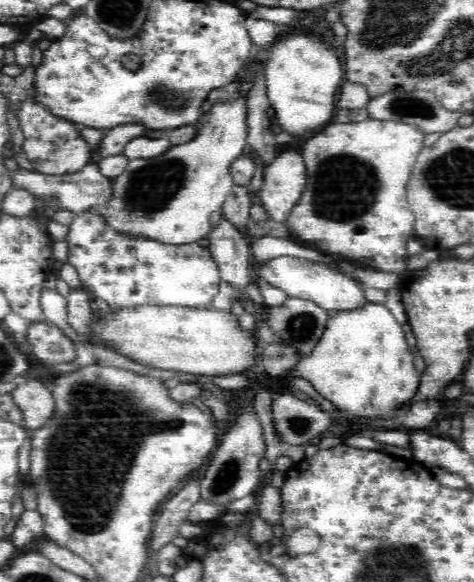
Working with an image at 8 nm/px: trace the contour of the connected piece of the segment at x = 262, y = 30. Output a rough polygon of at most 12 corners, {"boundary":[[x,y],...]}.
{"boundary":[[247,18],[238,97],[188,143],[129,161],[103,206],[118,232],[207,238],[248,148],[246,102],[284,26]]}

